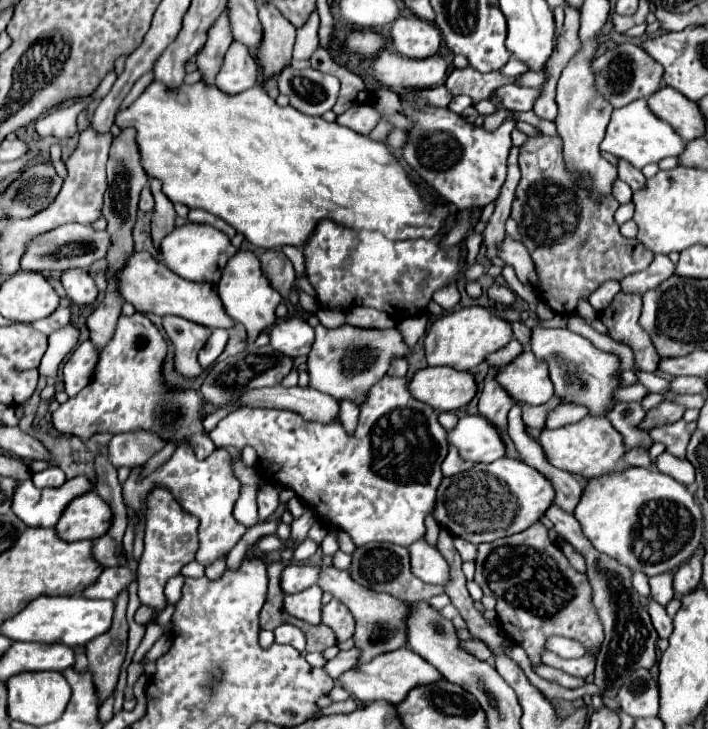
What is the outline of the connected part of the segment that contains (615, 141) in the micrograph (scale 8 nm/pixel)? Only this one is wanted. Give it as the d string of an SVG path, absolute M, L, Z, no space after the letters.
M638 99L626 107L614 109L612 119L608 123L608 129L606 129L606 137L600 143L600 149L608 151L616 157L622 157L622 159L630 161L634 167L642 169L650 163L658 163L664 157L680 155L686 149L686 141L666 121L658 119L650 111L646 99Z

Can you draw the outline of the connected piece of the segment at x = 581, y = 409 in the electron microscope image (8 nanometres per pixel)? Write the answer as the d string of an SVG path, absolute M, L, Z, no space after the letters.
M562 404L548 413L545 426L549 429L555 429L567 424L576 423L587 415L589 415L589 411L584 406Z

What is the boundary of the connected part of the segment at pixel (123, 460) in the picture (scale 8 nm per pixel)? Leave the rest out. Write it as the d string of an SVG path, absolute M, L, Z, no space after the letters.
M136 431L136 433L122 433L114 435L108 443L108 459L110 463L120 467L140 467L144 465L154 453L164 447L162 439L152 431Z

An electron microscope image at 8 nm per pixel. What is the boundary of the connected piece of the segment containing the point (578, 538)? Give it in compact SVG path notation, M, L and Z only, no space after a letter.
M552 505L546 511L546 517L554 523L554 529L560 537L564 537L568 543L574 545L574 549L578 553L584 555L586 565L588 565L588 581L594 589L594 605L596 611L604 623L604 641L596 659L596 671L594 671L594 685L596 683L596 675L600 677L600 691L602 695L616 699L624 679L638 667L650 669L656 663L656 641L658 641L658 633L654 631L654 625L650 621L648 611L640 605L638 601L638 593L634 591L632 583L630 583L630 575L632 571L624 565L620 565L616 559L610 559L608 555L602 555L598 549L594 549L594 545L586 539L586 535L582 535L582 527L578 527L578 521L574 519L574 515L562 511L560 507Z

